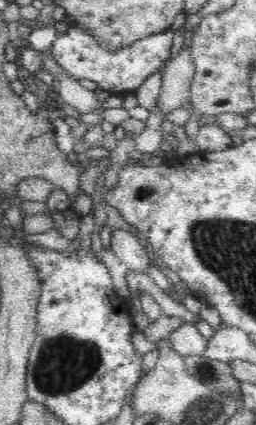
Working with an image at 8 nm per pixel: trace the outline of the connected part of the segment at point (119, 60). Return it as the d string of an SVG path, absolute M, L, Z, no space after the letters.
M74 23L66 33L62 33L54 41L50 52L63 71L75 79L94 81L98 84L99 89L109 91L111 95L121 95L134 93L148 77L154 75L165 65L166 60L170 57L172 45L174 45L172 42L174 33L174 30L168 28L166 31L137 39L129 46L112 52L100 45L98 38L94 38L86 28Z

